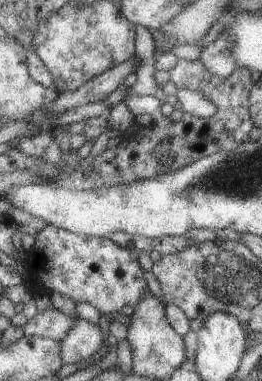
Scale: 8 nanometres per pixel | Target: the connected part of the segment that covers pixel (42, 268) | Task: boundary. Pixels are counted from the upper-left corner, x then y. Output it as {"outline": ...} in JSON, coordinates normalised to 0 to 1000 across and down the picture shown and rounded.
{"outline":[[[183,588],[130,619],[134,638],[107,659],[99,751],[122,774],[218,769],[286,795],[347,798],[393,827],[435,827],[477,803],[511,808],[538,777],[569,766],[546,703],[523,685],[531,661],[599,659],[626,669],[679,661],[721,640],[706,617],[565,625],[508,614],[492,651],[447,646],[405,622],[321,619]]]}

